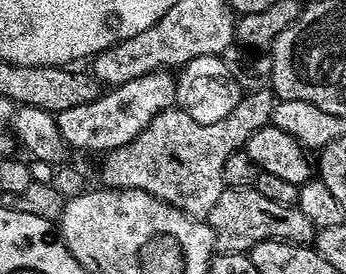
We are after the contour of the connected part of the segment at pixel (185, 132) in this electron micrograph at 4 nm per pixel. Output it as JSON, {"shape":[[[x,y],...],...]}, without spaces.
{"shape":[[[273,90],[251,91],[243,94],[240,105],[236,105],[236,109],[232,109],[232,113],[228,113],[228,117],[224,117],[220,121],[212,121],[212,125],[200,125],[200,121],[192,121],[192,117],[188,117],[188,113],[184,113],[180,109],[162,111],[134,140],[120,145],[103,158],[106,160],[102,163],[101,186],[119,191],[136,189],[172,205],[186,215],[209,216],[212,205],[216,205],[216,201],[220,201],[224,190],[222,182],[224,161],[228,161],[228,157],[232,157],[232,153],[243,150],[248,137],[252,133],[256,133],[256,129],[270,123],[275,102],[276,96]]]}

